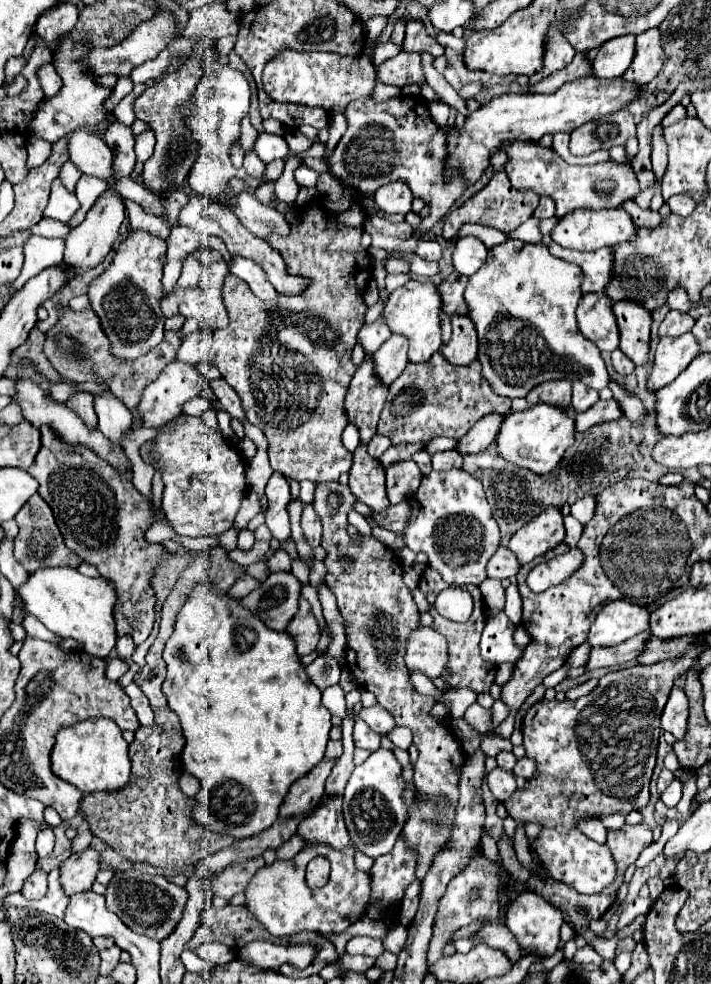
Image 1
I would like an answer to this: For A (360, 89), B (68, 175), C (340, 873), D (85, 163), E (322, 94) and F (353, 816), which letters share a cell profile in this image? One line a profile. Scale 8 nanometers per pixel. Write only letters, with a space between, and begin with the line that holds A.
A E
B
C
D
F

